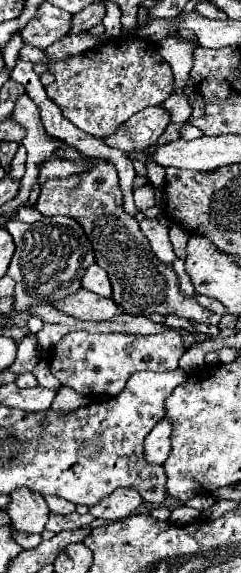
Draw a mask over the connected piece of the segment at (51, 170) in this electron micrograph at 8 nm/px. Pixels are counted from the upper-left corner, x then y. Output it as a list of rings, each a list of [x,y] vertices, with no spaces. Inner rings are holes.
[[[47,157],[43,163],[41,163],[41,169],[39,169],[39,177],[37,177],[37,183],[33,185],[31,189],[31,197],[28,198],[29,205],[27,207],[33,207],[41,193],[41,187],[49,181],[49,179],[63,179],[63,177],[73,177],[73,175],[81,175],[85,171],[89,171],[91,167],[91,161],[69,161],[69,159],[63,159],[63,157]]]

